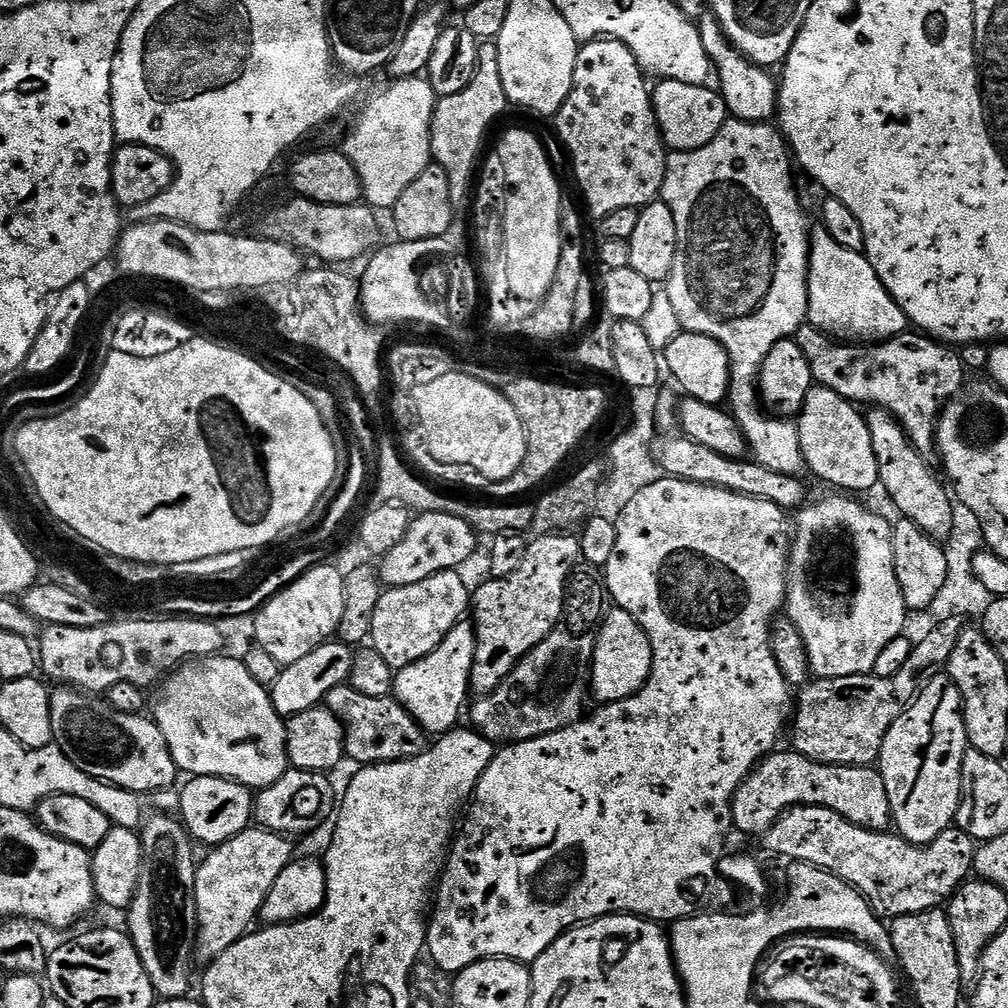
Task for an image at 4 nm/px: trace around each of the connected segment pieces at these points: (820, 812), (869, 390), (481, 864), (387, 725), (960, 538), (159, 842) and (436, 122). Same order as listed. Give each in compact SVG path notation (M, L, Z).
M805 804L800 808L789 808L780 816L776 825L764 833L762 843L766 851L773 852L776 856L785 856L786 859L792 860L791 862L813 864L816 868L833 872L838 878L857 888L881 918L918 914L941 907L951 900L957 888L973 875L978 847L977 841L973 840L970 834L955 826L938 834L934 842L912 844L891 831L872 832L868 828L860 828L857 824L850 823L834 810Z
M805 326L794 337L810 364L812 379L817 385L828 387L856 406L868 404L872 408L885 408L904 428L913 446L928 454L936 448L936 424L940 420L942 406L947 404L966 383L964 364L955 347L933 340L916 330L905 331L902 336L881 340L874 344L841 342L832 339L817 328Z
M665 478L654 482L650 486L646 486L644 490L639 490L638 494L627 503L626 510L623 510L619 520L616 522L617 542L614 543L613 554L610 556L610 560L606 567L606 573L608 573L608 580L606 576L606 591L610 597L611 603L617 608L626 610L626 614L630 614L634 618L634 622L638 622L638 626L642 626L642 630L646 630L646 638L650 638L650 646L652 647L652 669L648 675L648 681L646 681L644 686L638 689L630 698L597 707L598 710L592 717L589 715L587 718L580 719L576 724L571 724L562 730L551 732L545 736L539 736L533 740L519 740L516 744L509 744L501 747L499 751L497 751L495 758L490 762L490 766L486 766L486 770L482 774L482 778L478 782L478 786L470 801L470 807L467 809L467 812L469 811L468 817L466 817L466 812L462 823L459 825L458 835L453 839L450 845L448 858L444 865L443 873L438 881L438 891L434 896L434 918L428 920L426 952L427 955L432 955L432 957L430 957L431 963L439 968L441 972L458 974L462 970L466 970L466 966L470 966L474 962L478 962L479 960L491 960L493 958L518 960L521 962L534 961L541 956L562 933L568 931L569 928L577 927L581 922L598 920L601 916L627 914L630 916L643 916L645 920L651 920L653 922L665 922L664 920L668 920L667 922L675 922L693 911L691 902L684 897L684 887L687 886L690 880L700 880L703 876L712 876L715 872L718 872L720 857L725 855L726 852L726 848L724 848L724 839L727 838L728 831L731 833L734 828L732 823L732 799L736 796L736 789L739 788L742 781L755 770L756 765L779 745L776 743L780 740L780 727L782 727L783 724L785 727L786 721L790 716L790 700L788 704L790 686L786 682L782 670L778 670L778 662L774 662L774 654L772 653L772 647L768 641L768 634L772 631L772 622L781 615L788 595L790 520L789 517L787 520L784 516L787 516L785 509L774 506L774 502L766 502L762 498L750 498L742 494L734 494L730 490L722 490L721 488L706 486L698 482L686 482L685 480L673 480L671 478Z
M343 684L330 690L326 707L340 717L344 725L344 755L356 766L409 760L429 747L430 740L424 727L392 696L369 698L367 694L358 694L358 690Z
M955 503L953 515L953 529L950 538L946 541L945 552L947 554L947 572L945 585L938 592L938 597L928 609L929 613L938 612L935 621L945 621L946 618L968 616L983 617L983 614L993 605L995 596L990 594L982 582L973 574L973 558L983 549L984 535L982 534L981 522L975 517L974 510L962 503Z
M166 814L149 817L140 832L145 867L140 870L136 897L126 909L126 931L150 974L159 997L183 999L189 992L197 932L196 869L194 842L175 818Z
M492 42L481 43L478 66L470 86L466 86L462 94L439 97L432 115L432 158L444 167L446 178L450 178L453 186L468 184L471 180L473 183L481 159L480 147L484 144L484 135L488 127L503 114L504 108L508 107L508 95L502 86L502 70L498 70L496 45Z

